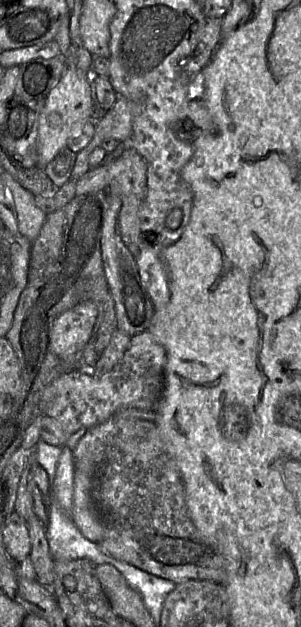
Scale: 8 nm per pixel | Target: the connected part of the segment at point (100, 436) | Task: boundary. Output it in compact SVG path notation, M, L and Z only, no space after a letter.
M122 409L105 422L87 429L72 451L74 460L93 461L95 477L92 499L104 527L104 537L98 547L112 558L172 581L176 585L189 580L209 580L223 585L226 579L223 558L214 545L200 535L191 520L182 473L153 422L155 415L154 410Z

